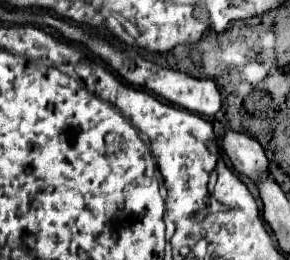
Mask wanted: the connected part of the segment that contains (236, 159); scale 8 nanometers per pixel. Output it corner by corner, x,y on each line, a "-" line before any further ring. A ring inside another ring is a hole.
224,128
220,136
222,136
222,150
230,158
232,166
256,182
260,172
268,168
268,160
264,156
262,146
246,132
232,128

